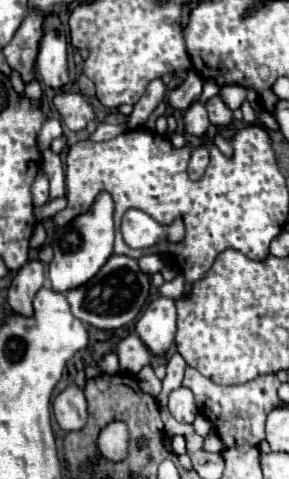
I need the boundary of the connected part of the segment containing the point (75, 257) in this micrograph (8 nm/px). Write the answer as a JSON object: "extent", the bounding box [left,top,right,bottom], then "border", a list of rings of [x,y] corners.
{"extent":[49,191,115,293],"border":[[[101,191],[87,213],[81,213],[79,217],[71,219],[65,227],[55,231],[55,237],[51,243],[55,257],[49,263],[51,287],[59,293],[67,293],[69,289],[75,289],[87,283],[113,255],[113,235],[115,235],[113,199],[109,193]]]}

